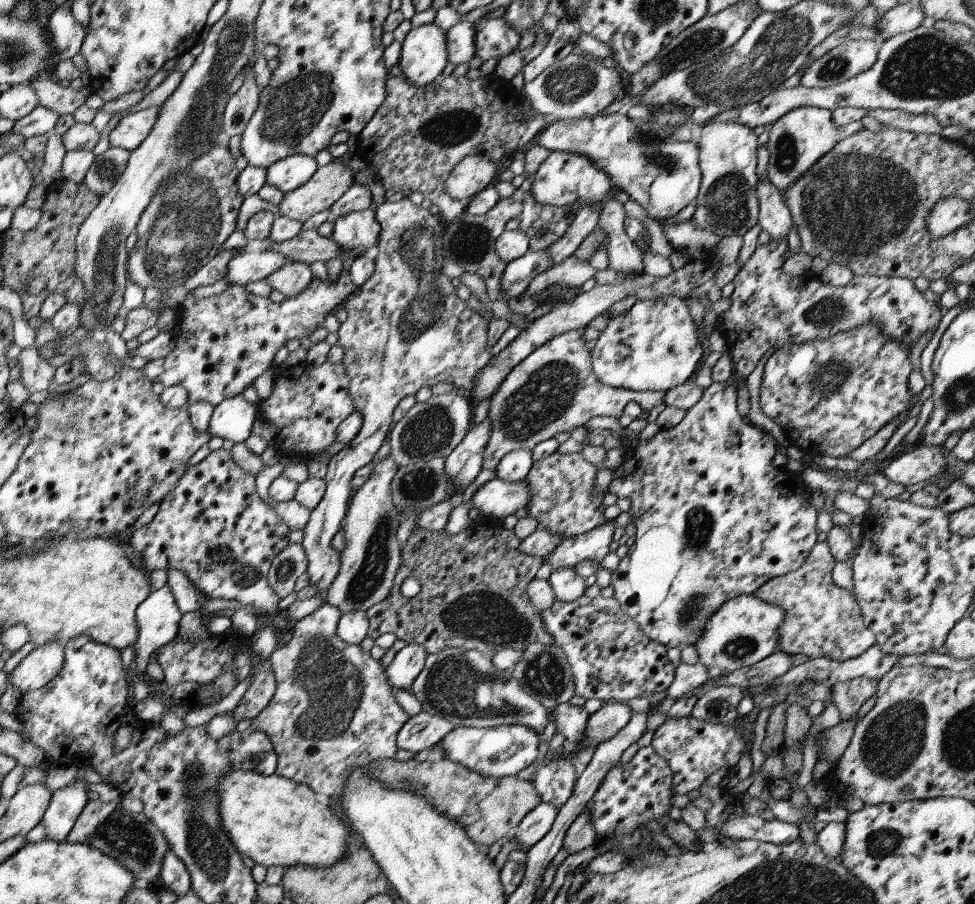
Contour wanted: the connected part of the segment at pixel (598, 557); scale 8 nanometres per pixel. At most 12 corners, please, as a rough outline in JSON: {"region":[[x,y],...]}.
{"region":[[615,520],[565,538],[543,560],[551,572],[601,564]]}

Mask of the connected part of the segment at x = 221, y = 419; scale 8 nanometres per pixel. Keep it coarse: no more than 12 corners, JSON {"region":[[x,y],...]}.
{"region":[[243,396],[213,408],[211,438],[243,444],[255,406]]}

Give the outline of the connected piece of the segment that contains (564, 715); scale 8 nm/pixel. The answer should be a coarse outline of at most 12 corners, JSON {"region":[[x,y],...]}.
{"region":[[555,706],[557,734],[575,746],[583,740],[589,712],[583,706]]}

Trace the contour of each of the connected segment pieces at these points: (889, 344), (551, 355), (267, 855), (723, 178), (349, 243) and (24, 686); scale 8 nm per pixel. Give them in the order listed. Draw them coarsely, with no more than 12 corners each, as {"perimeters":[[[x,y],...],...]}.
{"perimeters":[[[875,324],[791,342],[761,412],[807,458],[847,458],[919,396]],[[583,330],[535,348],[489,398],[483,468],[665,392],[601,384]],[[235,770],[215,786],[241,856],[331,866],[349,824],[309,786]],[[709,122],[699,138],[693,230],[757,224],[757,136]],[[375,212],[333,220],[331,240],[351,256],[379,244]],[[45,642],[11,672],[21,694],[35,692],[63,668],[65,648]]]}

